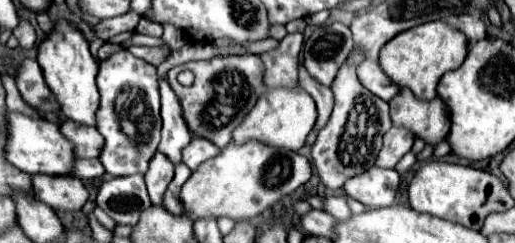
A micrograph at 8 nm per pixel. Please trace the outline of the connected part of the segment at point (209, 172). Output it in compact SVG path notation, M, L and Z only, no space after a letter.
M249 141L245 145L227 145L219 157L213 157L199 165L197 171L181 187L179 199L185 205L185 217L197 221L199 217L229 217L229 219L249 219L263 213L263 209L273 207L279 199L293 193L299 185L307 183L311 177L311 161L295 151L277 149L261 145L259 141Z

